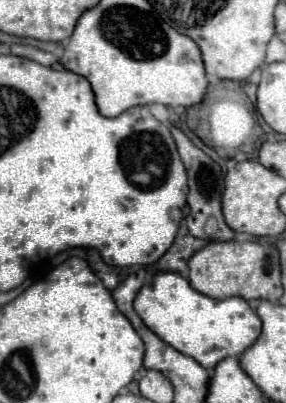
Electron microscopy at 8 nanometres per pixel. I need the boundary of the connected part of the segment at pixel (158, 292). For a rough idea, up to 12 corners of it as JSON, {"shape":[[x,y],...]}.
{"shape":[[156,272],[134,310],[204,368],[242,354],[262,328],[244,298],[204,296]]}

